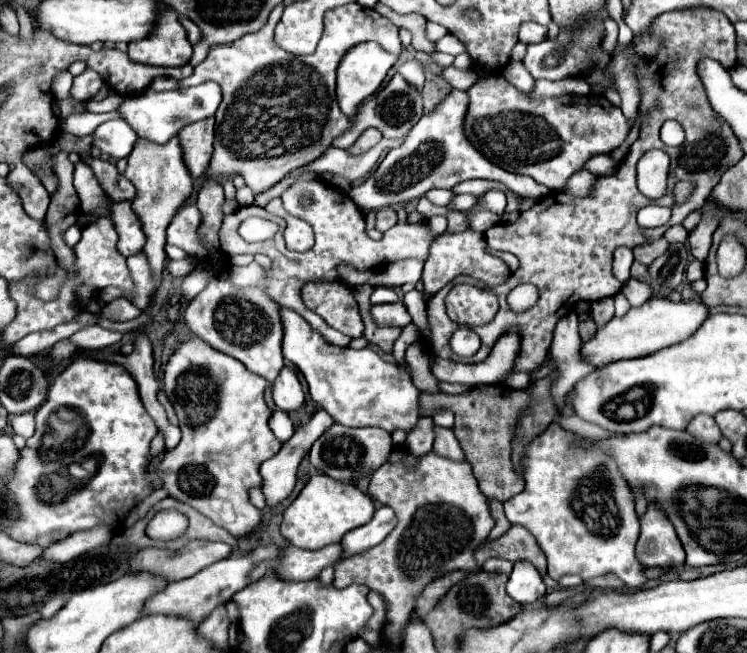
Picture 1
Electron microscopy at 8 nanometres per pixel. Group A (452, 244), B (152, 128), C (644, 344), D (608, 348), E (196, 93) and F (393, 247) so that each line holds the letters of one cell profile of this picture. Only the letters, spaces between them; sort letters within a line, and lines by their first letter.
A
B E
C D
F

